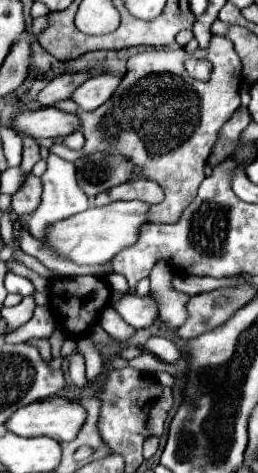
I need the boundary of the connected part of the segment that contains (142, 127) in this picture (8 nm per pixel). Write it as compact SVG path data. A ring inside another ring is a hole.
M212 37L210 45L206 49L196 49L192 53L188 53L184 47L178 47L178 49L146 49L146 51L132 55L128 59L126 75L124 75L122 83L118 85L116 93L112 95L112 99L108 103L104 103L102 107L98 107L96 111L90 111L90 113L82 111L78 115L82 133L86 137L86 145L82 147L82 153L92 155L92 153L100 151L100 153L108 153L108 155L126 157L134 165L136 177L152 179L166 193L166 199L162 203L150 207L148 221L176 223L180 219L184 207L188 207L188 203L192 203L192 199L196 197L196 191L204 179L206 157L210 155L210 149L216 143L220 127L240 107L240 95L238 95L240 77L242 77L240 73L242 73L240 59L238 59L232 43L226 37ZM188 57L208 59L212 63L210 81L202 83L202 81L194 81L192 77L188 77L188 73L182 67L182 61Z

